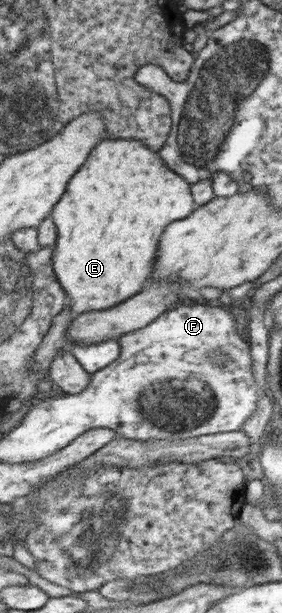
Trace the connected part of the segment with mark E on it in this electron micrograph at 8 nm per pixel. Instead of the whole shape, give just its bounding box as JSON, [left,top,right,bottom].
[50,139,195,316]

